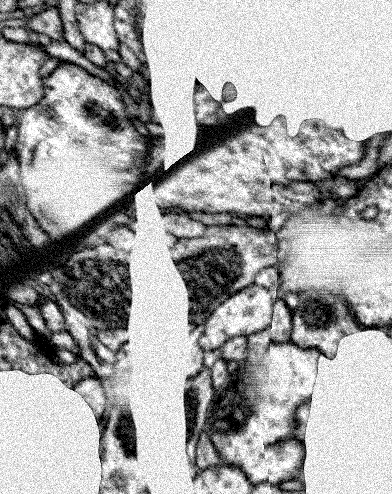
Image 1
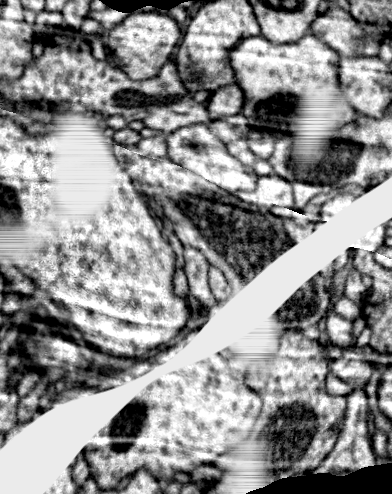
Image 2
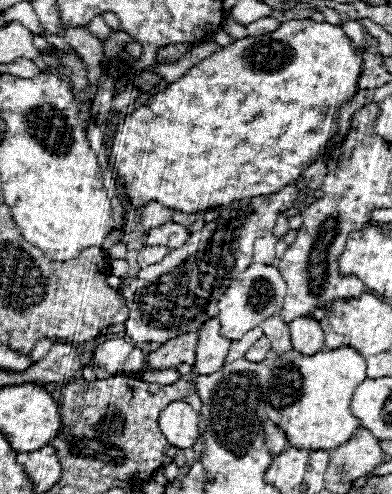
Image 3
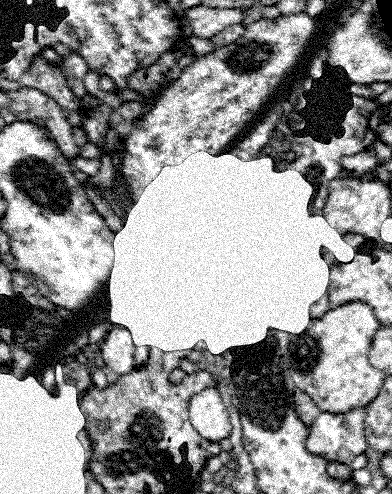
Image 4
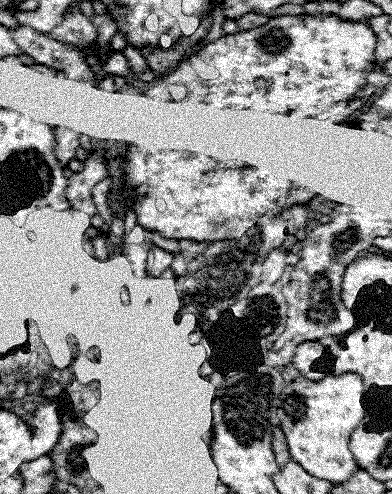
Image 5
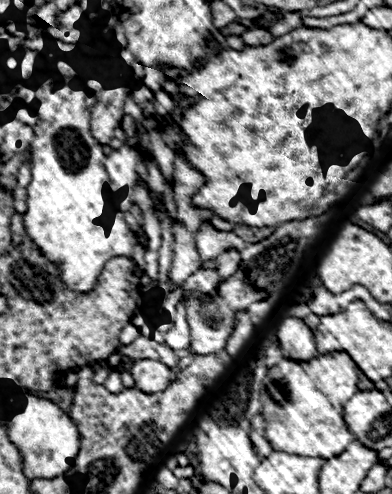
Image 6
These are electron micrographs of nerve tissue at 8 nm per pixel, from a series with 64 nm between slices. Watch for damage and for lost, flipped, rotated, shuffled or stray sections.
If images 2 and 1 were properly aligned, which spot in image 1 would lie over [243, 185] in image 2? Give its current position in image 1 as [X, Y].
[208, 332]

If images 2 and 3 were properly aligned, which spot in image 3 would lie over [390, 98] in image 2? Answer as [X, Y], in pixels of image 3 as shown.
[283, 488]

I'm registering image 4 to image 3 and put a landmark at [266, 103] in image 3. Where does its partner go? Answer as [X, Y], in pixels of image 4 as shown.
[247, 105]

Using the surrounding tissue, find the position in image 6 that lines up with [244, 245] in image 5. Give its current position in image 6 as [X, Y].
[281, 249]

